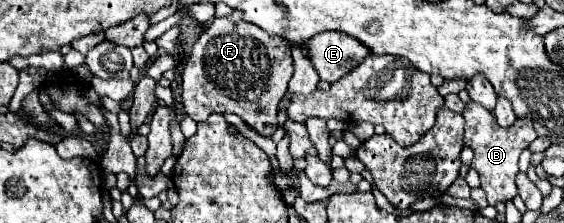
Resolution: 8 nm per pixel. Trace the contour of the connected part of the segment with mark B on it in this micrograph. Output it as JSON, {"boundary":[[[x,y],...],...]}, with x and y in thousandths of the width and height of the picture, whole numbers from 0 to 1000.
{"boundary":[[[828,462],[821,525],[824,525],[824,650],[832,650],[842,686],[835,749],[853,785],[853,848],[863,865],[867,919],[910,892],[917,874],[913,785],[920,776],[917,758],[920,695],[952,614],[941,534],[917,534],[906,570],[892,578],[888,561],[881,561],[871,498],[856,489],[846,462]]]}

